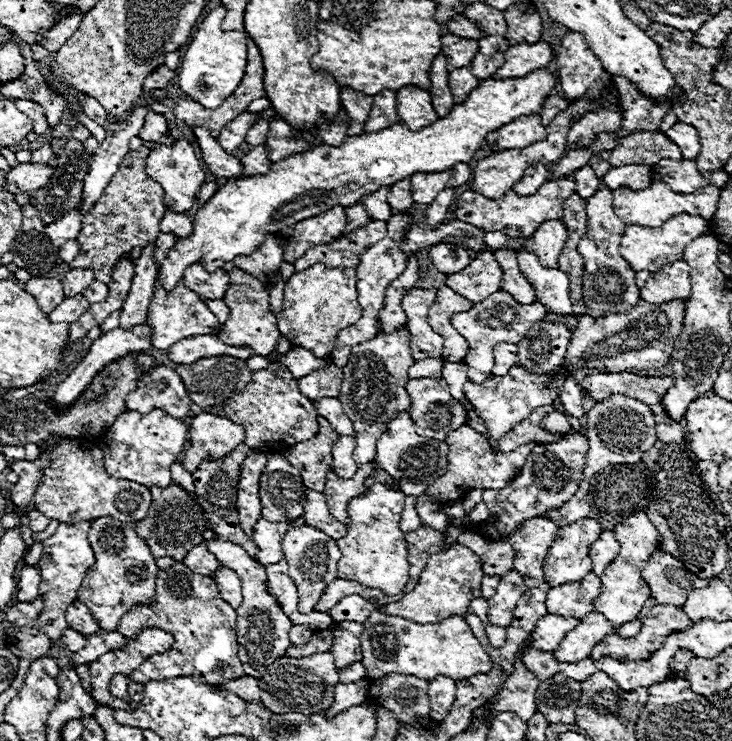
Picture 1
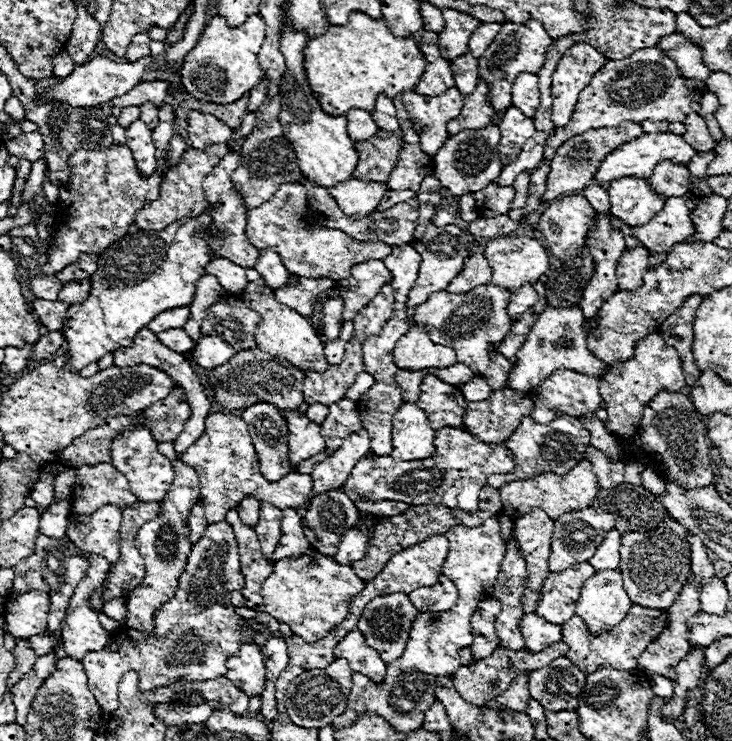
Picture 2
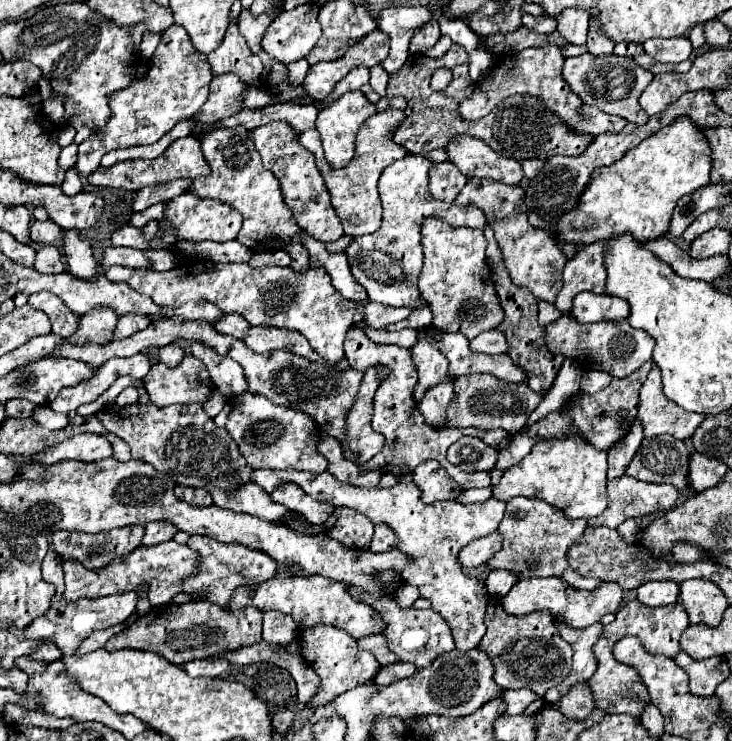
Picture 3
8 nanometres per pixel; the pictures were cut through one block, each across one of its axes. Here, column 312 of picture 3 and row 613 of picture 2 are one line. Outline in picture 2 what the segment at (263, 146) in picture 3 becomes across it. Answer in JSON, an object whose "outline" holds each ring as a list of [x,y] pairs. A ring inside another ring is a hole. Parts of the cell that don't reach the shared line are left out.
{"outline":[[[226,520],[208,524],[202,540],[192,546],[176,596],[154,614],[154,636],[144,640],[140,632],[122,628],[114,636],[114,642],[120,644],[120,652],[112,654],[108,648],[104,648],[100,652],[86,652],[82,658],[88,688],[98,700],[100,708],[104,712],[114,712],[118,708],[118,682],[122,674],[130,670],[140,674],[142,692],[180,680],[202,682],[224,676],[226,660],[238,654],[242,642],[254,642],[252,626],[244,624],[230,600],[230,592],[242,588],[244,576],[240,570],[238,544],[232,526]]]}

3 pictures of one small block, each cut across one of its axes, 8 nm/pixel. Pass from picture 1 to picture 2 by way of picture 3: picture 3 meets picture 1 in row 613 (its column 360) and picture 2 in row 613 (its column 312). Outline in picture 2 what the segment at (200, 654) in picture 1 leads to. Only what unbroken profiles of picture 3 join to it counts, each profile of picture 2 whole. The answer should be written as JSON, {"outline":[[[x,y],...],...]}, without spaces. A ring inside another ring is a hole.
{"outline":[[[174,460],[174,481],[170,492],[166,492],[162,500],[162,512],[152,522],[146,522],[138,534],[136,534],[136,546],[142,552],[142,558],[146,562],[146,576],[134,592],[128,594],[128,614],[126,614],[126,626],[140,630],[144,636],[150,636],[154,630],[154,612],[166,604],[166,600],[172,600],[176,594],[176,586],[180,582],[180,576],[186,568],[186,558],[190,554],[192,542],[188,540],[188,514],[194,504],[200,500],[200,482],[196,472],[182,464],[180,460]]]}

